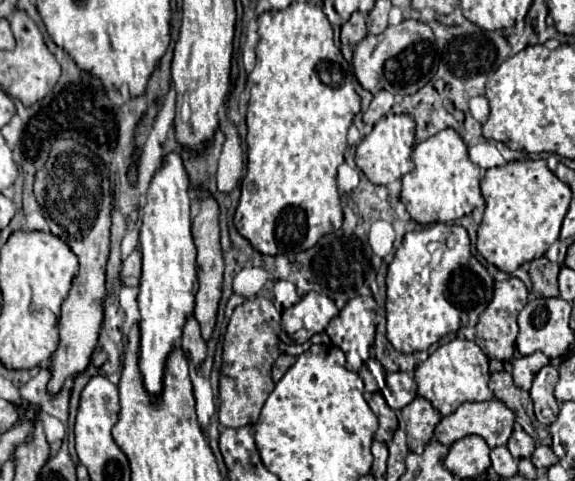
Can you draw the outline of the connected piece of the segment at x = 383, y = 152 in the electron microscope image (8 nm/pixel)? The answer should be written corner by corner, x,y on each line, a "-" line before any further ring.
387,113
375,123
371,135
365,135
363,141
357,145
355,163
371,183
389,185
413,169
411,161
413,139
415,139
415,121
411,121
411,117
407,115

